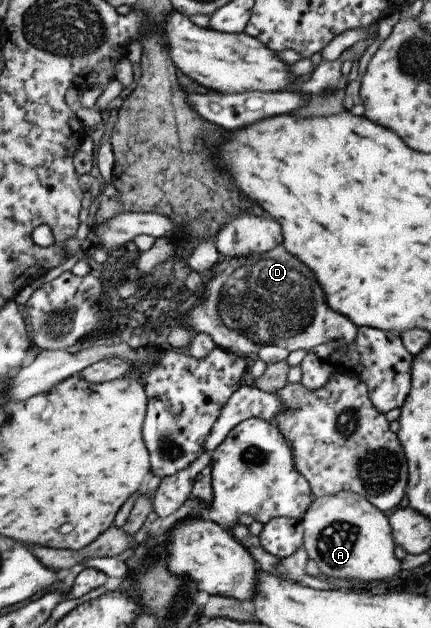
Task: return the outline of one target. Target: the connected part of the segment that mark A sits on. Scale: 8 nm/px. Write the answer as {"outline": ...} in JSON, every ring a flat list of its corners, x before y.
{"outline":[[343,491,316,497,301,520,304,528,303,550,315,560,325,578,331,576,377,582,391,578,402,570,401,561,395,555,396,542,388,517,357,492]]}

